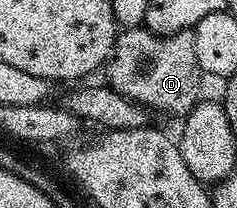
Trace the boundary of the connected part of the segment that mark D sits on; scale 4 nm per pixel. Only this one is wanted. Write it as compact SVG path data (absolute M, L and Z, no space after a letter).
M146 27L123 29L116 36L115 47L107 59L106 84L113 92L127 97L148 111L182 118L200 100L199 84L205 80L205 74L197 63L194 38L194 32L189 29L183 29L168 37L160 37Z

